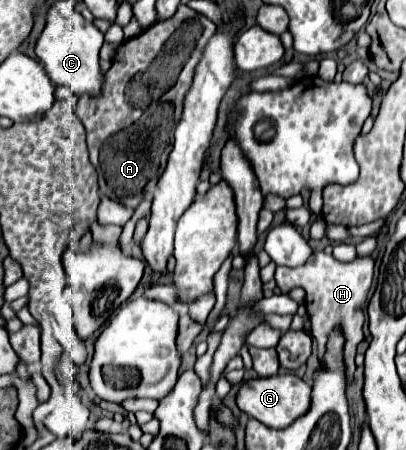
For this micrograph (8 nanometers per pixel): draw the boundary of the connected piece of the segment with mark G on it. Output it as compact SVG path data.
M275 374L269 378L251 378L241 382L237 392L237 406L251 418L259 420L269 428L287 428L295 416L307 412L307 404L311 404L311 386L305 384L295 374Z

